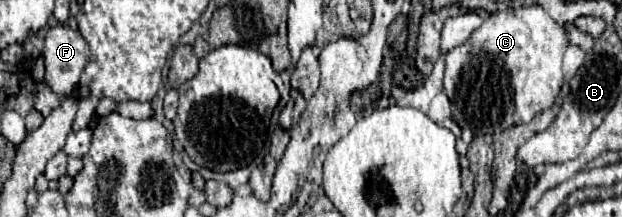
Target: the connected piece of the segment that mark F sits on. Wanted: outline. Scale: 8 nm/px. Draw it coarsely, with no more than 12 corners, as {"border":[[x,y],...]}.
{"border":[[69,26],[45,34],[45,82],[69,96],[89,46]]}

